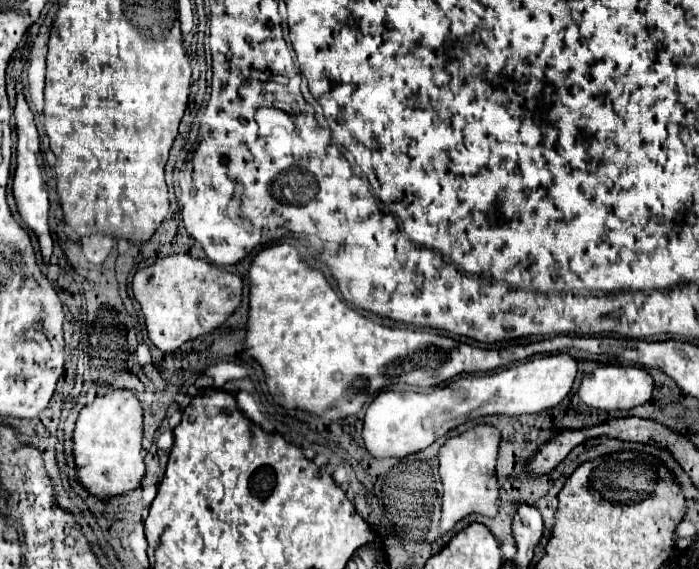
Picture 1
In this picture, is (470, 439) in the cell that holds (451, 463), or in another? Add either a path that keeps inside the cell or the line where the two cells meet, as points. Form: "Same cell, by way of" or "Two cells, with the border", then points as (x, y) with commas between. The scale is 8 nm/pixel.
Same cell, by way of (455, 464)

